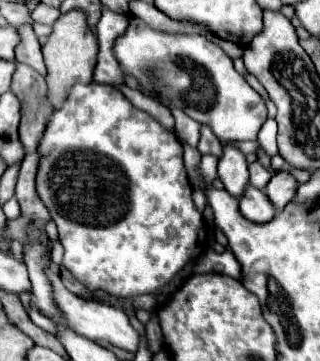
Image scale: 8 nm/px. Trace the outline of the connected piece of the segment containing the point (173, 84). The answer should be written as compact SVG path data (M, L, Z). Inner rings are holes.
M130 16L128 28L116 38L112 52L118 64L138 80L144 92L154 92L158 98L170 100L174 108L210 126L220 142L256 140L258 130L268 118L264 100L244 76L234 70L230 56L200 34L166 34Z

